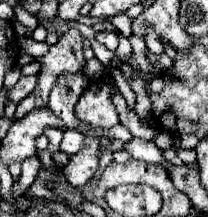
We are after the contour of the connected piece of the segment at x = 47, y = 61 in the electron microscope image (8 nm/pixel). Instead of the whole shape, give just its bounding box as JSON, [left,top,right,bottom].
[16,27,84,119]

